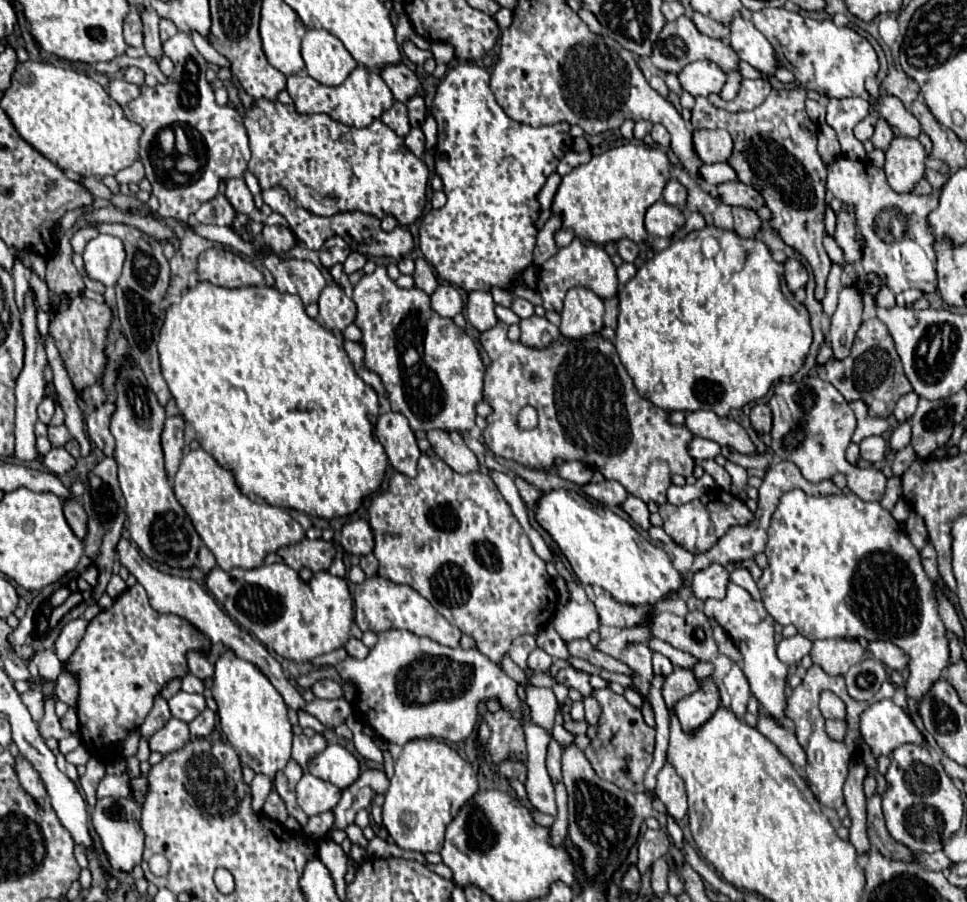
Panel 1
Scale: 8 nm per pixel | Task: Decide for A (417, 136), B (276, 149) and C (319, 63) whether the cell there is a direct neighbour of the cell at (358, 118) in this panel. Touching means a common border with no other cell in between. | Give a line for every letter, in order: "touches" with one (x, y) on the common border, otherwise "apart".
A: apart
B: touches (333, 118)
C: touches (330, 85)

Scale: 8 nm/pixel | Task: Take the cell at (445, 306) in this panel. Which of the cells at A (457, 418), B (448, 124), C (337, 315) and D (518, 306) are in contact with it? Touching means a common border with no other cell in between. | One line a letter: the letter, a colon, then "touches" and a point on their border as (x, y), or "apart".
A: touches (435, 311)
B: touches (449, 283)
C: apart
D: apart

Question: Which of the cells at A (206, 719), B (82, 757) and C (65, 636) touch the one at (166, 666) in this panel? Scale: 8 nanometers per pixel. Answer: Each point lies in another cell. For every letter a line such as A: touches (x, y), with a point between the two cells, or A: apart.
A: apart
B: touches (87, 748)
C: touches (79, 643)

